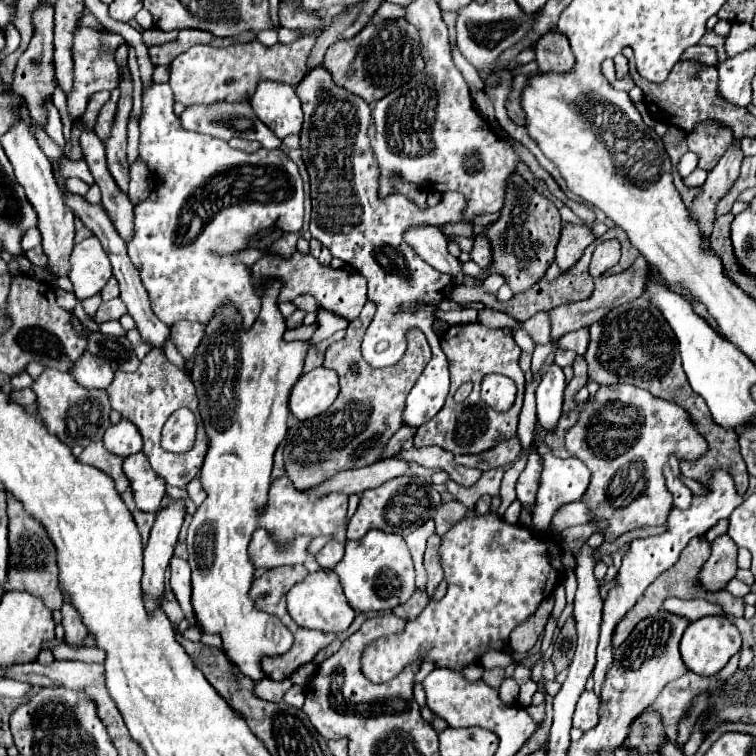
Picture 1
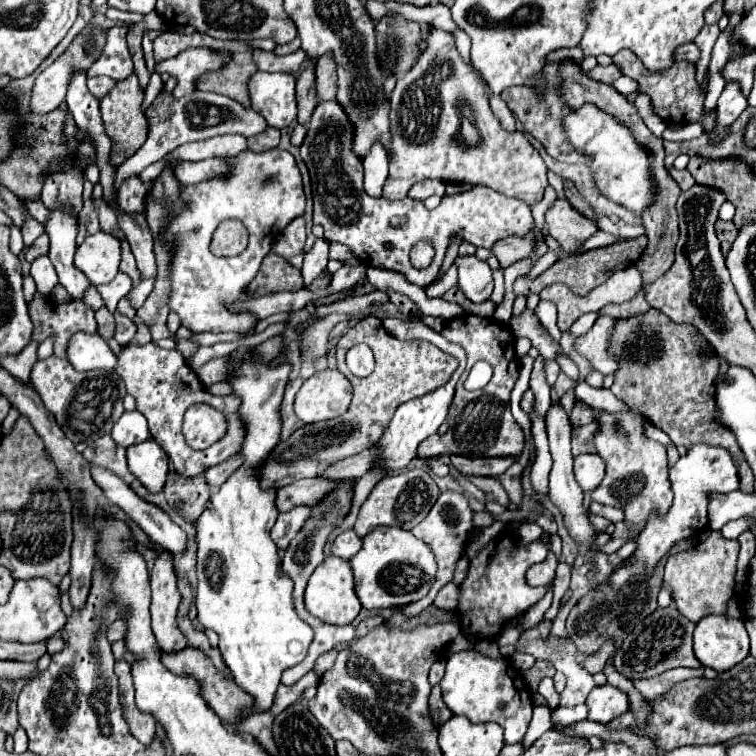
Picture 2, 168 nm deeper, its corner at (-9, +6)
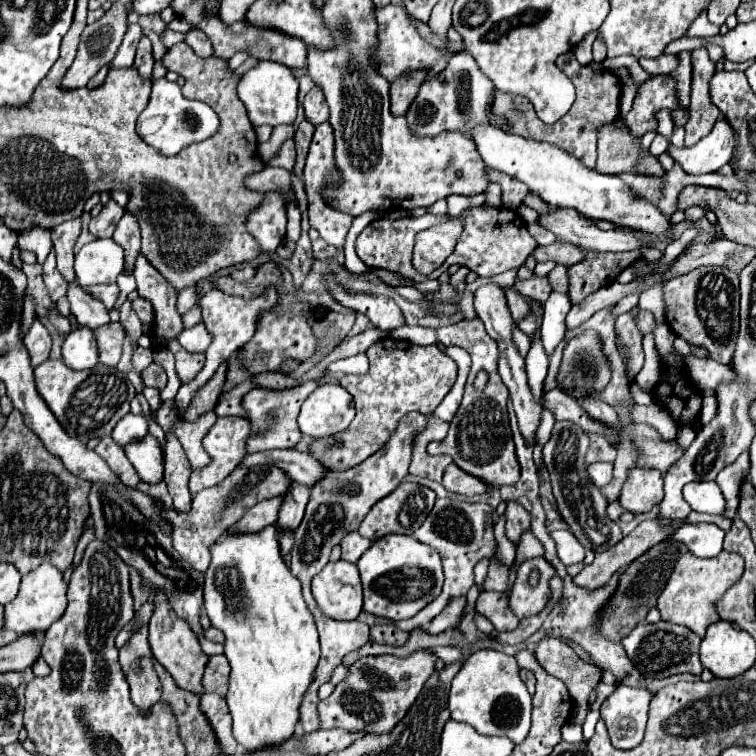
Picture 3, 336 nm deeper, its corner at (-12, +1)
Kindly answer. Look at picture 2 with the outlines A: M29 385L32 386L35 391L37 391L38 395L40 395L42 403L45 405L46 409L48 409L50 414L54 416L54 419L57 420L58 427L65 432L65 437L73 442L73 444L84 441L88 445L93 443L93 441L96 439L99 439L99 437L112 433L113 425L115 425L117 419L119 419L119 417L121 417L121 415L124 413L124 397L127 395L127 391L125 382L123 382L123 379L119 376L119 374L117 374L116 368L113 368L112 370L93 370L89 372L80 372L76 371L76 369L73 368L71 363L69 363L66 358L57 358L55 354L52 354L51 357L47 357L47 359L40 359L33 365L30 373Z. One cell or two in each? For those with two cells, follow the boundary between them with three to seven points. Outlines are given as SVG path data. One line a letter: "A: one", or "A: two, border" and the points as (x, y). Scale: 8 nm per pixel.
A: one

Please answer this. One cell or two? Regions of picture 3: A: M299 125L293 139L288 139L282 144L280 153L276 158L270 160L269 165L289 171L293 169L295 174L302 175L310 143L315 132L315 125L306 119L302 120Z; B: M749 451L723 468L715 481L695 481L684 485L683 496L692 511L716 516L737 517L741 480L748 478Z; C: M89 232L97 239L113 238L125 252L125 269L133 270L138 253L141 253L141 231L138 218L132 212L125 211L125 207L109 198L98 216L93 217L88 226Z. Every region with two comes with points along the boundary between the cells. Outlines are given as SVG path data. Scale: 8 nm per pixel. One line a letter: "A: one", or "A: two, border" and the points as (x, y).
A: two, border (293, 138), (296, 153), (293, 168)
B: two, border (714, 481), (726, 499), (726, 515)
C: two, border (125, 211), (117, 221), (111, 235), (112, 237)

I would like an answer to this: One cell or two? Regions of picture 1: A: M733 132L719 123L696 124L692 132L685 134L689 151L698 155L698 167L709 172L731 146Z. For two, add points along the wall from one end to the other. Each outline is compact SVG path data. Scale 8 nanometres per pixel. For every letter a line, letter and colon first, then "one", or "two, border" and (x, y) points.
A: one

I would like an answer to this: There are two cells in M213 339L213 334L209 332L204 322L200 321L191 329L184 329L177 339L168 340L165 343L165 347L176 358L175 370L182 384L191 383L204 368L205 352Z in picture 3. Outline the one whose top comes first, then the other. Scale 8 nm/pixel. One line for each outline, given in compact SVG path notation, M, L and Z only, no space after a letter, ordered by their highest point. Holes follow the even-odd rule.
M203 321L198 322L191 329L184 329L181 334L177 336L178 342L188 352L202 353L206 352L213 341L214 336L209 332Z
M171 339L165 343L165 347L172 352L175 359L176 374L180 378L182 384L191 383L192 380L196 379L196 376L199 375L202 368L204 368L206 354L202 353L193 353L185 350L181 346L178 339Z

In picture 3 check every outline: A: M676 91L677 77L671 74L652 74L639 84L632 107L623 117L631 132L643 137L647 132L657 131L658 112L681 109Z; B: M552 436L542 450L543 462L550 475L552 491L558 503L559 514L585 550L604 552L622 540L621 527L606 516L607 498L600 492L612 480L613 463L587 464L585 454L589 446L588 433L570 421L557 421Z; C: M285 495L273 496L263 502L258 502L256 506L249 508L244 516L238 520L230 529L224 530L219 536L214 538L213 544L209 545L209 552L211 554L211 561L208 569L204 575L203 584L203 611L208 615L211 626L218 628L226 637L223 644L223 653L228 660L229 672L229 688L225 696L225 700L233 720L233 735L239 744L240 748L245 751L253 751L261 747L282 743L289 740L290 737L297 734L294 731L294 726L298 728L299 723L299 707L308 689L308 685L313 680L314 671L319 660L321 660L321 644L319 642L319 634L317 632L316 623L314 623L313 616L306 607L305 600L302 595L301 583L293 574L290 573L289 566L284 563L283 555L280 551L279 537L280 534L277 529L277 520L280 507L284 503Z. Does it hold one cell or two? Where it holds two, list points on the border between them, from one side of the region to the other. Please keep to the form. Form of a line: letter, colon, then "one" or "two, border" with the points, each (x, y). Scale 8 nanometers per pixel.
A: one
B: two, border (587, 464), (585, 468), (587, 476), (599, 489)
C: two, border (276, 525), (269, 524), (255, 531), (244, 532), (229, 529)

